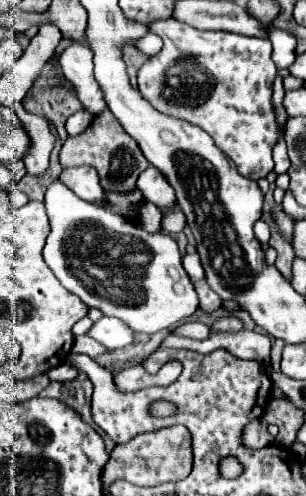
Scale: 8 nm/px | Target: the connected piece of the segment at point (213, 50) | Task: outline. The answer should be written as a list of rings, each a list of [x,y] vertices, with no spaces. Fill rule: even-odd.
[[[173,17],[153,21],[147,27],[151,33],[163,39],[163,49],[139,69],[137,81],[143,99],[147,99],[157,111],[185,119],[207,131],[213,137],[215,145],[235,161],[241,175],[255,181],[267,177],[267,173],[273,169],[271,151],[279,137],[279,123],[271,105],[271,87],[275,81],[271,41],[227,31],[199,31],[191,25],[175,21]]]

